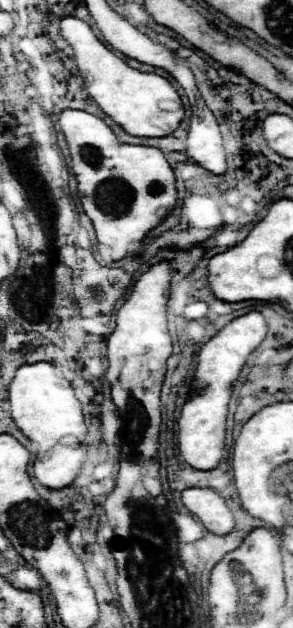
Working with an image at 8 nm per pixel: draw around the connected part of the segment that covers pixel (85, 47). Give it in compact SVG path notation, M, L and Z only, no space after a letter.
M75 16L61 20L61 36L71 44L77 58L79 74L85 82L89 96L99 108L113 118L131 136L167 136L171 134L185 116L183 102L175 86L155 72L139 72L119 58L111 48L97 40L91 26Z

